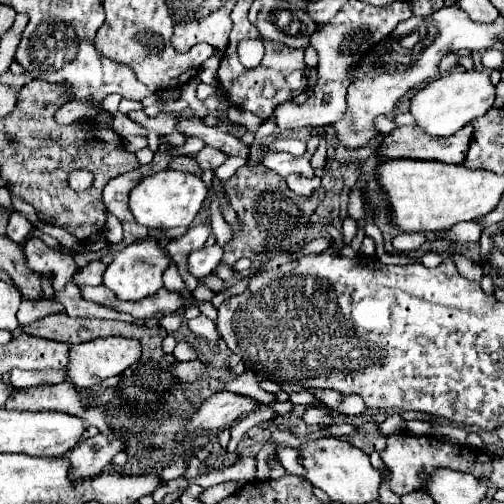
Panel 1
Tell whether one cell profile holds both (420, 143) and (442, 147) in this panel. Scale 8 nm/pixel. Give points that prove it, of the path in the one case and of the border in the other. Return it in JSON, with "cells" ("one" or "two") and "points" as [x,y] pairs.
{"cells":"one","points":[[431,147]]}

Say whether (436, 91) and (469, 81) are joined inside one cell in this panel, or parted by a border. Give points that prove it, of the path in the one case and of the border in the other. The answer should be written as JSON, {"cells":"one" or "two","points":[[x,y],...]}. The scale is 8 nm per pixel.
{"cells":"one","points":[[452,85]]}

